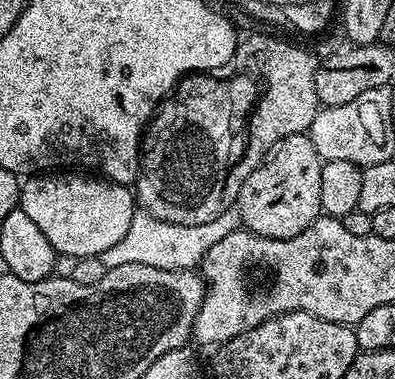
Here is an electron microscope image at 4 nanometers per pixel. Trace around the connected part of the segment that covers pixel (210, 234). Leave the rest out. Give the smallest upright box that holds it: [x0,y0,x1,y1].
[100,210,241,271]

